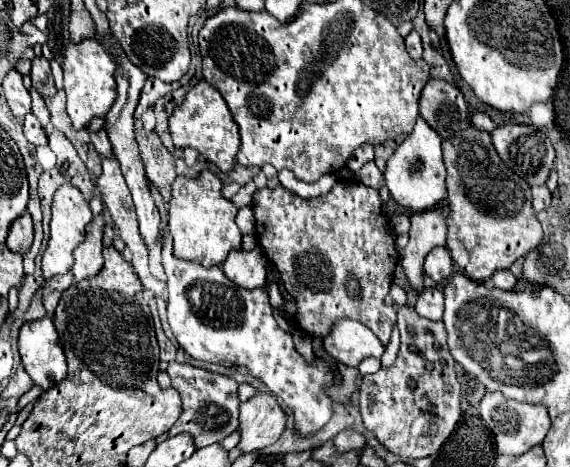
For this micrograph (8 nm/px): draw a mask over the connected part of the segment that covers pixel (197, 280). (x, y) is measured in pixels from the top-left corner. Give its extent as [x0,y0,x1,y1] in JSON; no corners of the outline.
[162,232,334,436]

